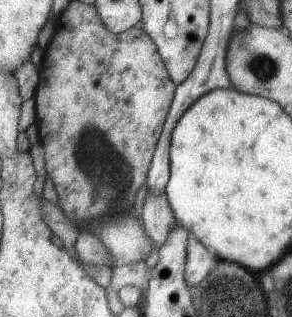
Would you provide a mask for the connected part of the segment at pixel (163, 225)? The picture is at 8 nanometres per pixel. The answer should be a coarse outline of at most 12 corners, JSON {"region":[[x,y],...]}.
{"region":[[165,192],[146,195],[145,233],[157,248],[178,224]]}

